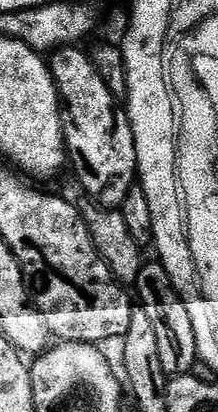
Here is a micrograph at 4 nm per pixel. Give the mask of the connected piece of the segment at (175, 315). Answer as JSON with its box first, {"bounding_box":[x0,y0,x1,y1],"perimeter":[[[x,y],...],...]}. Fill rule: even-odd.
{"bounding_box":[136,259,199,375],"perimeter":[[[157,259],[147,260],[143,264],[136,282],[141,308],[148,311],[152,318],[152,327],[156,327],[156,339],[160,343],[160,363],[164,363],[164,371],[168,375],[186,375],[193,365],[199,364],[196,347],[196,331],[192,331],[192,315],[188,315],[188,307],[182,302],[182,296],[170,282],[168,271]]]}

